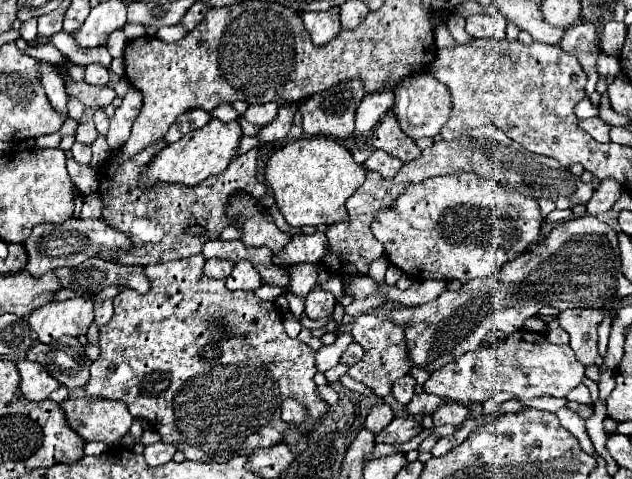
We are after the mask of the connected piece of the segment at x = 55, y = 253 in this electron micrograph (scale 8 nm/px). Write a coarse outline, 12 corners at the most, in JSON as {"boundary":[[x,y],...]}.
{"boundary":[[102,220],[38,224],[24,242],[32,276],[78,266],[100,246],[132,248]]}

